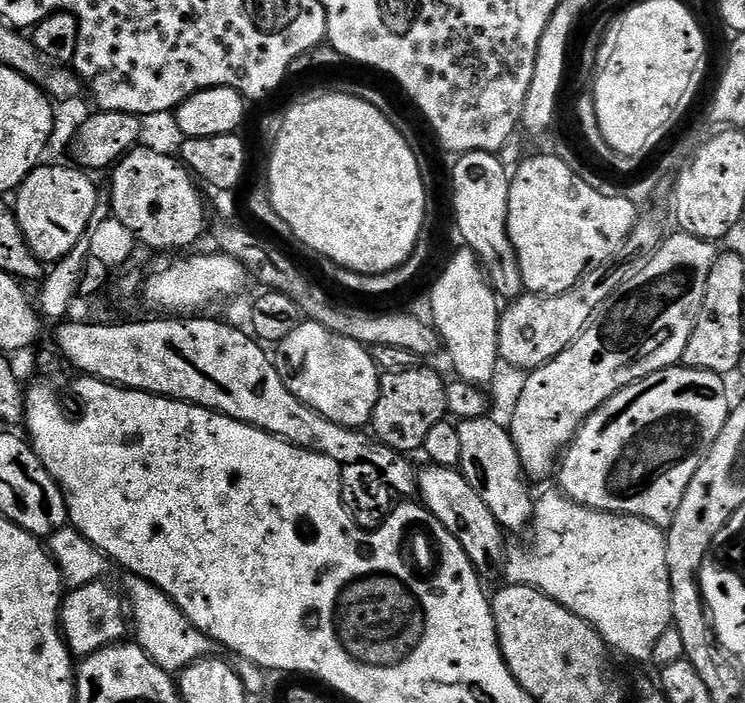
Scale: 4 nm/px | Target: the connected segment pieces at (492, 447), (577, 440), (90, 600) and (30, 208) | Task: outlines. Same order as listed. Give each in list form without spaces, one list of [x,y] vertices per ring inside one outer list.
[[[474,418],[459,421],[458,438],[462,442],[462,458],[458,470],[466,482],[474,488],[478,498],[490,506],[490,514],[494,514],[505,533],[520,532],[523,528],[525,531],[532,522],[534,496],[528,493],[529,485],[522,479],[518,450],[512,441],[511,431],[496,425],[489,418]]]
[[[683,366],[658,370],[638,382],[626,386],[618,394],[614,394],[614,398],[610,398],[594,414],[590,414],[587,422],[576,431],[575,438],[568,445],[558,464],[559,491],[576,504],[593,508],[599,512],[620,512],[624,516],[637,516],[666,530],[674,522],[674,514],[678,514],[678,506],[682,506],[682,494],[686,494],[686,486],[690,486],[690,478],[694,478],[694,474],[698,474],[698,466],[702,466],[704,456],[710,450],[714,438],[718,438],[718,434],[722,434],[722,426],[726,426],[728,414],[729,408],[726,404],[722,376],[706,370]]]
[[[105,582],[87,584],[71,589],[60,601],[60,633],[64,636],[64,645],[73,657],[92,656],[98,650],[112,644],[121,643],[129,635],[130,620],[126,615],[126,604],[120,596]]]
[[[47,164],[37,166],[16,189],[14,193],[14,199],[16,199],[14,211],[16,221],[19,222],[22,234],[34,255],[41,262],[55,262],[66,254],[70,254],[70,250],[74,250],[74,246],[78,246],[78,242],[85,239],[98,203],[98,197],[96,197],[96,184],[88,177],[91,175],[87,171],[76,166],[63,168],[60,164]]]

